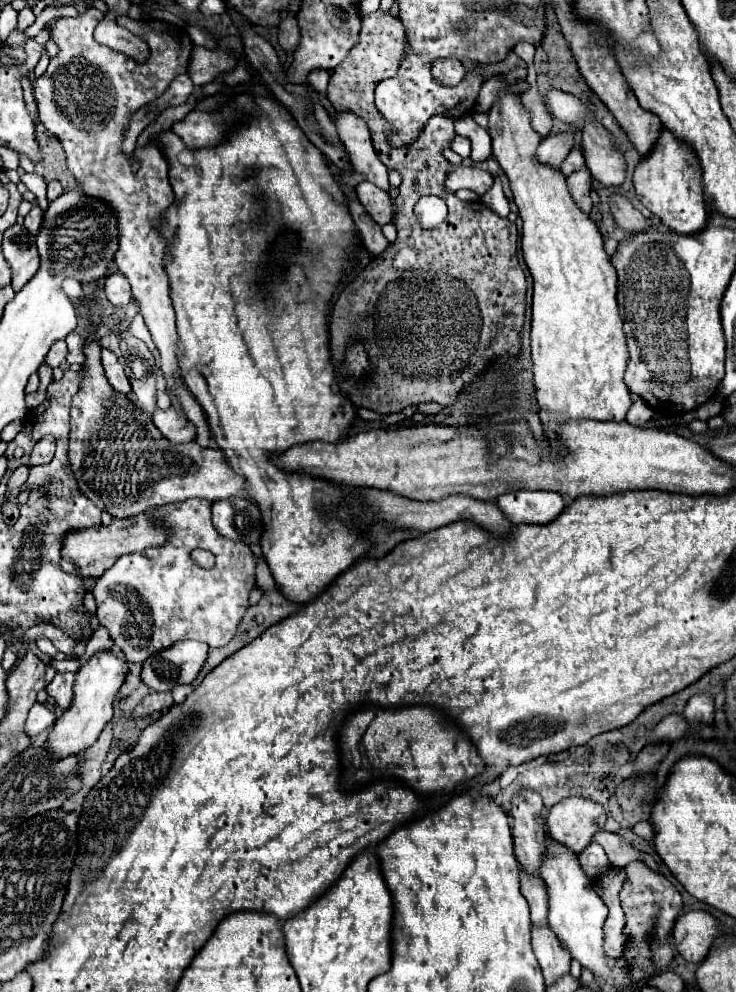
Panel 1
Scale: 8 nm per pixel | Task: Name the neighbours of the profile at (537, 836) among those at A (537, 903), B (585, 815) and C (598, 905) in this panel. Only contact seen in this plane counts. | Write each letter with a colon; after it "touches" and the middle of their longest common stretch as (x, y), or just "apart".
A: touches (529, 872)
B: touches (544, 822)
C: touches (543, 855)

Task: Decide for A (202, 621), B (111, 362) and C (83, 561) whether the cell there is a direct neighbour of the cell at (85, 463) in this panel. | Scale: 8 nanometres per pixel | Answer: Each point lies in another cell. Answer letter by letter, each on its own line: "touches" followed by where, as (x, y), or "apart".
A: touches (180, 501)
B: touches (108, 380)
C: touches (129, 516)

